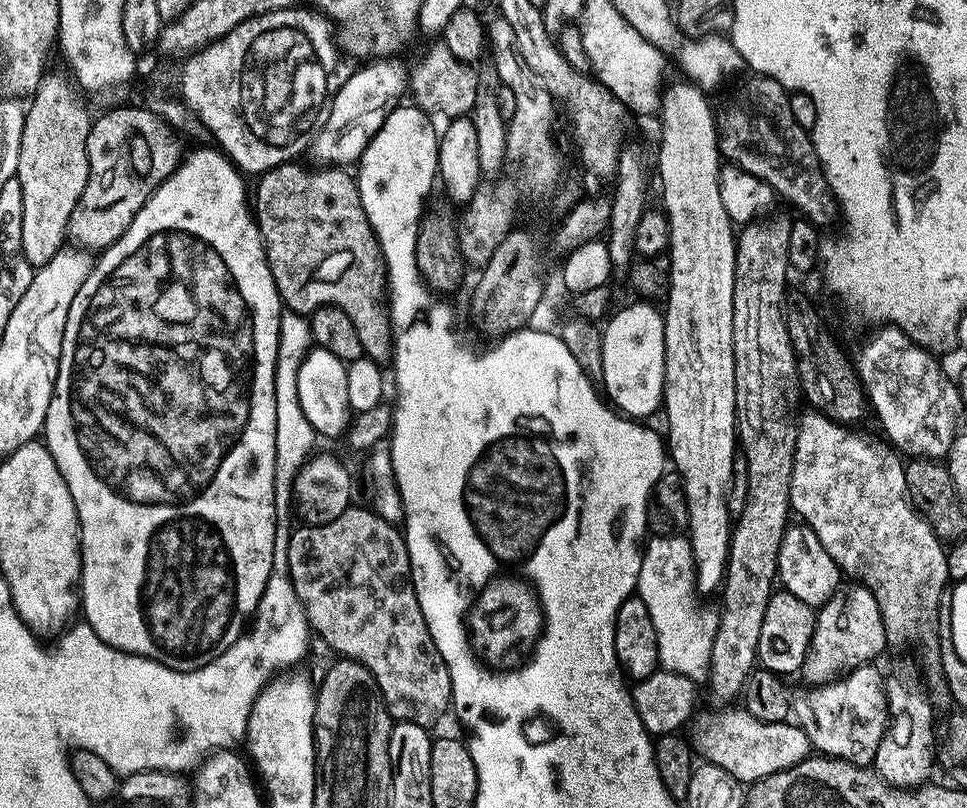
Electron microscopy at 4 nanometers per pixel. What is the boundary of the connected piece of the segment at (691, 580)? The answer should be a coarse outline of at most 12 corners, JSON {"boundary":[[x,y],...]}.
{"boundary":[[684,534],[647,541],[635,595],[660,668],[707,681],[721,613]]}

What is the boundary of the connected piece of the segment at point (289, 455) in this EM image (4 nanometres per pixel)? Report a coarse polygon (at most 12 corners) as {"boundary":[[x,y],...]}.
{"boundary":[[290,310],[276,359],[276,483],[291,485],[316,436],[298,382],[313,347]]}

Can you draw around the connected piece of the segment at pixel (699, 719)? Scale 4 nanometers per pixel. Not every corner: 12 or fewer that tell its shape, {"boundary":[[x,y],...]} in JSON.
{"boundary":[[747,707],[693,711],[701,761],[751,782],[809,755],[803,727]]}

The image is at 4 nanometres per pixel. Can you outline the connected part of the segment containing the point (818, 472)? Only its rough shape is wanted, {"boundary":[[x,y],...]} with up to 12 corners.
{"boundary":[[800,436],[791,511],[900,640],[948,552],[891,443]]}

